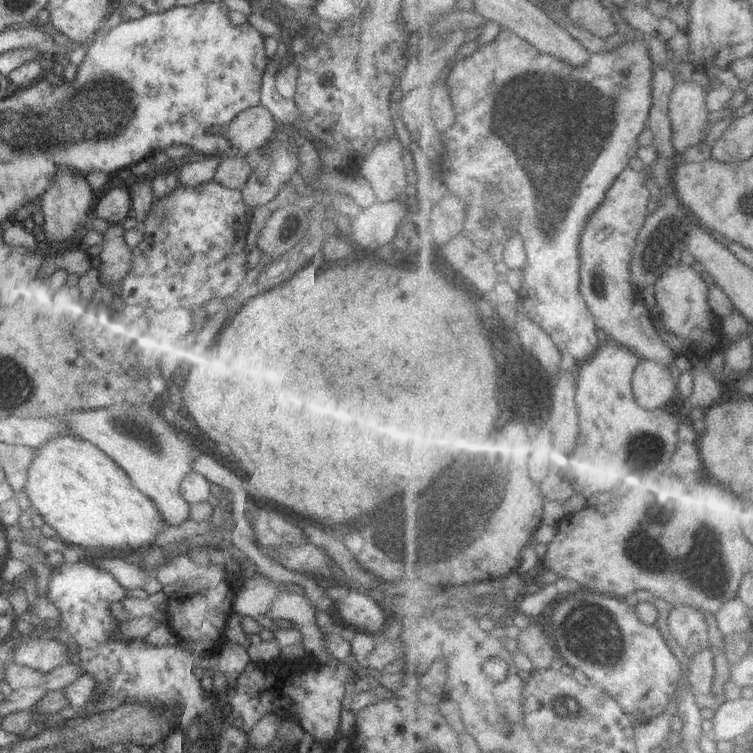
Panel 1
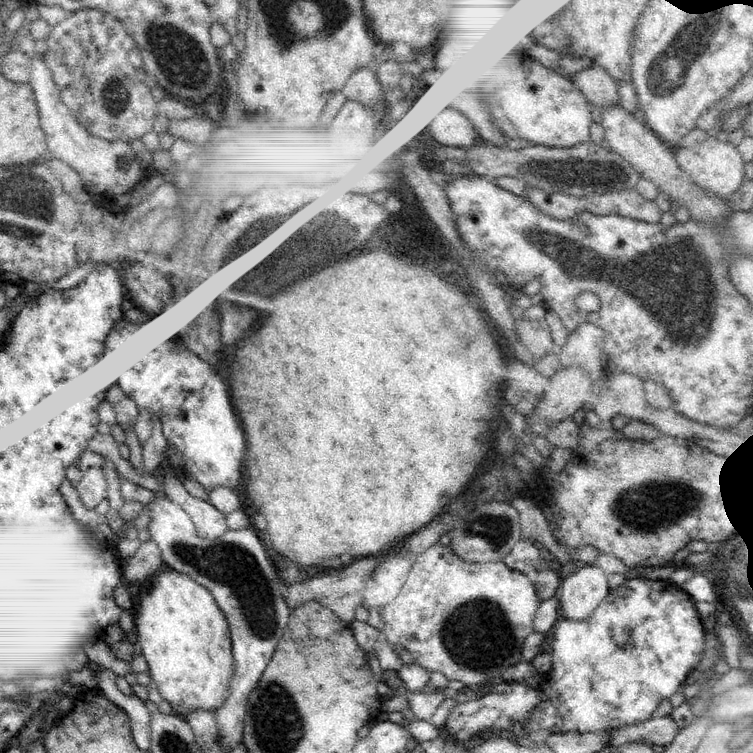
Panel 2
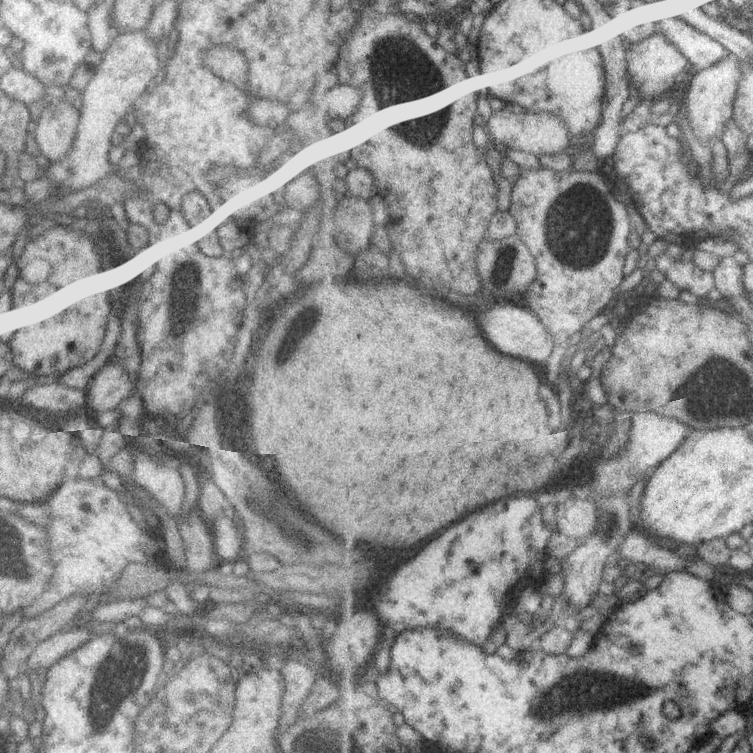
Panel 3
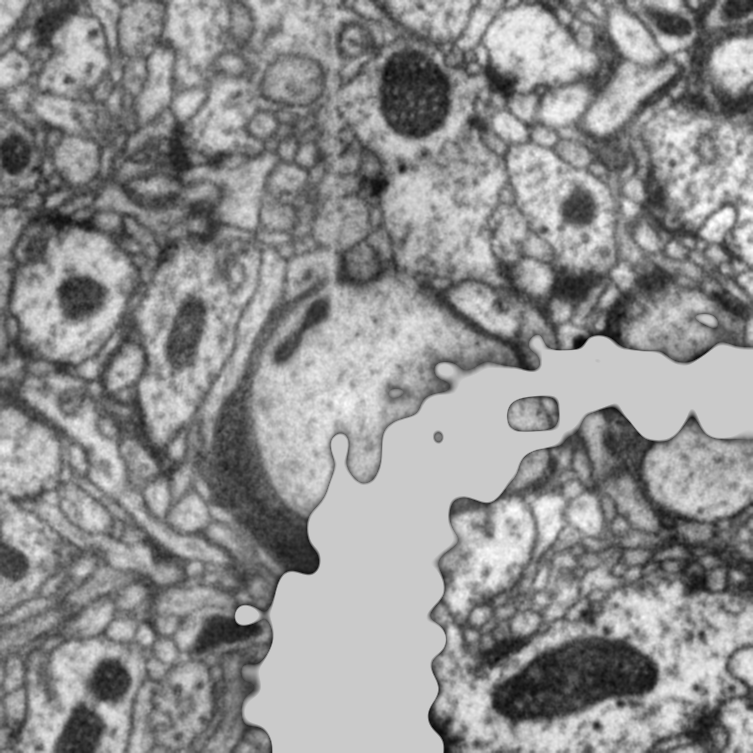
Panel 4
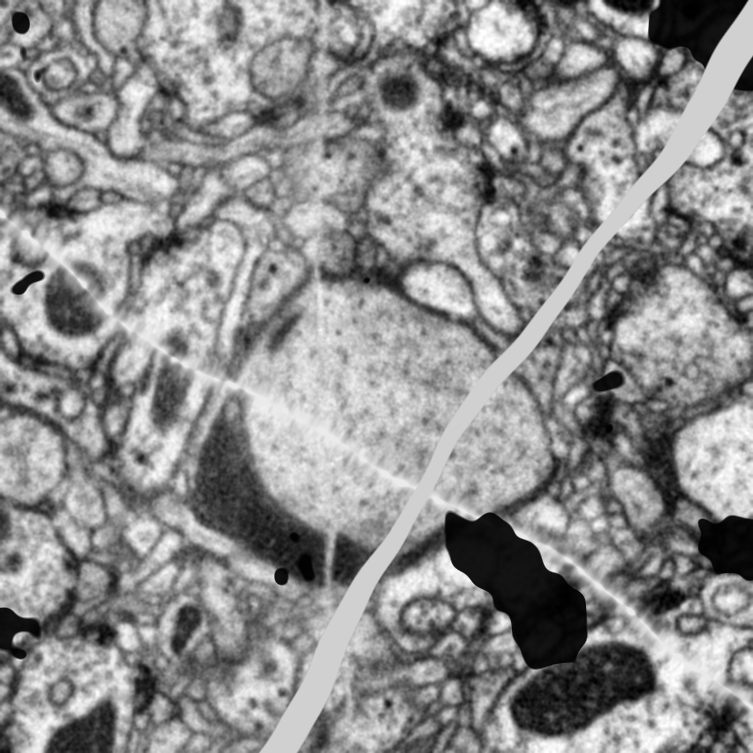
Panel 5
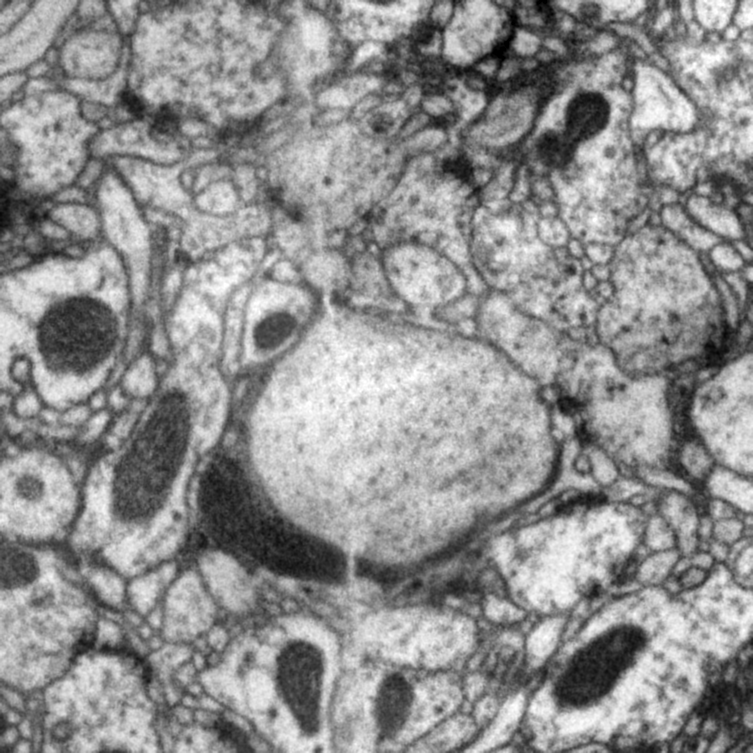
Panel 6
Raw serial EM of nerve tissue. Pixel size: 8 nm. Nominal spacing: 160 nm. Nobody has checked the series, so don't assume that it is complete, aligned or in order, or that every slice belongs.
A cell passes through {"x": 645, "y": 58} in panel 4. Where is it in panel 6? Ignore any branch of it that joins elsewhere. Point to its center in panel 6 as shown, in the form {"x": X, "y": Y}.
{"x": 660, "y": 104}

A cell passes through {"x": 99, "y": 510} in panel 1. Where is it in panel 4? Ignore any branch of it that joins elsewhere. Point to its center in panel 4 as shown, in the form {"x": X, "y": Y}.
{"x": 706, "y": 468}

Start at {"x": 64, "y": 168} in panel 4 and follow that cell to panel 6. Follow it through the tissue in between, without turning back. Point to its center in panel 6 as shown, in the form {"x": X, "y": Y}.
{"x": 82, "y": 221}

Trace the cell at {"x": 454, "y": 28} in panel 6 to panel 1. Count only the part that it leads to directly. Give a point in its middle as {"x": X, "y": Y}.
{"x": 175, "y": 77}

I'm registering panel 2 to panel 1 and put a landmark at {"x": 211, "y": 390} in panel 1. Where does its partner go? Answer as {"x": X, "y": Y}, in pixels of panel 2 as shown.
{"x": 317, "y": 536}

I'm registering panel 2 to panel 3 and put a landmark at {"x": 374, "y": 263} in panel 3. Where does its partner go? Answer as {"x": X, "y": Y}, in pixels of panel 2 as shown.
{"x": 505, "y": 420}

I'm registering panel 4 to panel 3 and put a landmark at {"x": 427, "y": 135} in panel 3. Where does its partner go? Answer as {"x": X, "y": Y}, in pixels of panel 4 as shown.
{"x": 431, "y": 126}

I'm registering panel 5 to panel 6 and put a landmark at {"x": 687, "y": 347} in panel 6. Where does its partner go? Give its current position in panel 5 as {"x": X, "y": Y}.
{"x": 693, "y": 378}

